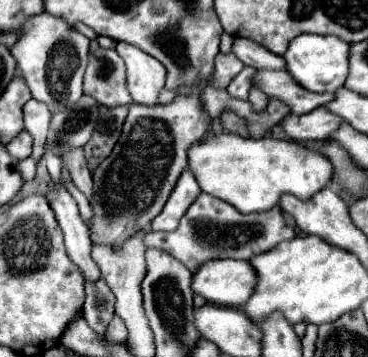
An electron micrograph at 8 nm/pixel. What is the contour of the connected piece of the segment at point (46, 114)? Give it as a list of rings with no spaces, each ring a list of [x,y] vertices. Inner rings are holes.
[[[29,100],[23,108],[25,114],[25,130],[33,134],[35,138],[35,148],[45,148],[45,140],[47,140],[47,130],[49,130],[49,120],[51,120],[51,112],[49,108],[45,108],[45,104],[37,102],[37,100]]]

